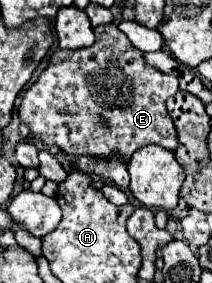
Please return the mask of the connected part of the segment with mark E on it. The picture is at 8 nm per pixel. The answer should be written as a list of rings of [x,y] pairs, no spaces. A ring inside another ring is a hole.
[[[107,23],[107,25],[99,25],[95,27],[95,43],[91,47],[85,49],[75,49],[75,51],[67,51],[67,49],[57,49],[47,65],[47,69],[39,75],[39,79],[25,91],[23,101],[19,105],[19,119],[21,123],[29,125],[31,135],[35,137],[35,141],[49,145],[49,147],[59,147],[61,151],[69,153],[69,155],[97,155],[97,157],[105,157],[111,151],[121,151],[121,155],[125,159],[129,159],[133,155],[133,151],[137,151],[143,145],[155,143],[161,145],[165,149],[175,149],[177,145],[177,133],[175,133],[175,125],[165,109],[165,101],[167,97],[175,95],[179,89],[177,79],[171,75],[163,75],[157,69],[151,69],[151,65],[145,63],[143,53],[131,45],[131,41],[127,41],[127,37],[117,29],[115,23]],[[121,91],[131,91],[131,101],[125,103],[115,103],[115,105],[107,105],[105,101],[109,101],[111,93],[115,93],[115,99],[121,97]],[[99,115],[103,115],[109,121],[109,127],[101,127],[99,125]]]

